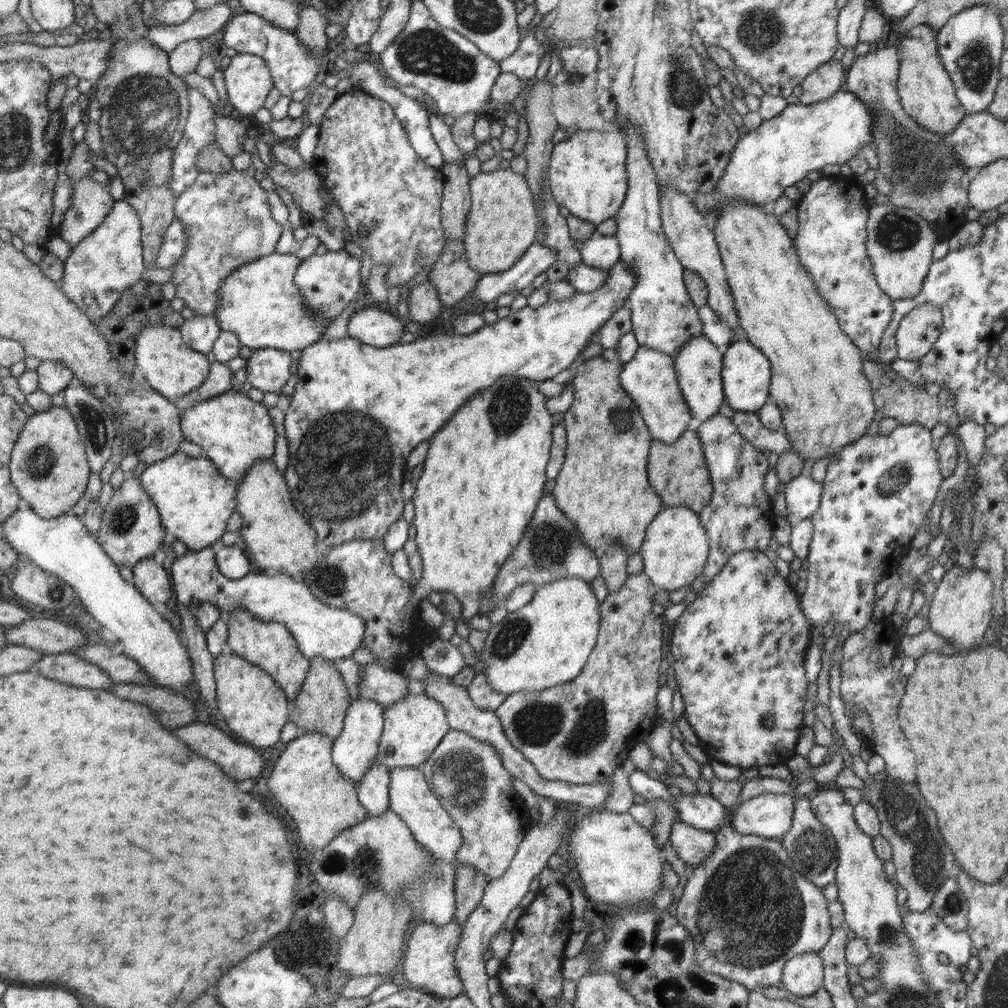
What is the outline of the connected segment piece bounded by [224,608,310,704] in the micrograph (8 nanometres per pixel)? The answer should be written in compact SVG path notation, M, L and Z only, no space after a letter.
M241 608L226 614L224 622L228 626L227 644L233 654L265 670L276 681L276 684L282 687L290 704L293 703L307 675L310 659L299 651L294 637L290 635L286 626L276 622L262 622L251 612Z

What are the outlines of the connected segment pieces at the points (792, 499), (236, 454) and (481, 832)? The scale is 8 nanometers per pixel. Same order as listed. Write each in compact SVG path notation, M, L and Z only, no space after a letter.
M800 474L785 486L783 493L789 512L803 519L810 518L819 507L823 491L822 483L814 481L811 476Z
M230 388L187 408L181 415L181 429L184 438L198 444L203 455L216 465L220 474L235 485L259 460L268 460L274 454L276 431L268 409L250 399L243 390Z
M451 728L418 768L431 786L432 794L460 829L463 843L458 849L455 866L474 867L489 880L500 878L534 823L513 789L510 773L495 748Z

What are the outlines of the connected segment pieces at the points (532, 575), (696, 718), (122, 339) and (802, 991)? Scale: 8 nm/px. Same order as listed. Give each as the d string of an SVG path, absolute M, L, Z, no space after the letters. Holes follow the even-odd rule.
M543 494L534 509L532 520L525 528L524 538L512 549L512 556L504 561L492 586L491 607L503 606L505 600L520 584L537 587L564 578L584 579L590 584L600 575L598 552L594 552L583 540L575 524L556 506L552 494Z
M740 551L729 558L726 565L720 570L714 579L706 585L694 602L688 604L686 610L677 618L670 640L670 659L671 665L675 668L675 679L678 688L682 694L685 704L683 715L694 728L696 736L701 742L703 751L710 760L717 760L730 764L730 766L739 766L742 770L751 767L760 766L780 766L795 755L796 743L798 742L801 730L805 727L804 705L808 692L808 679L805 671L805 653L804 650L812 644L812 635L810 634L810 622L803 613L800 606L800 594L796 593L795 588L790 585L787 579L780 576L779 571L774 565L774 561L767 558L763 551ZM769 714L772 716L772 727L762 725L762 717Z
M141 278L120 295L110 312L107 312L101 319L93 321L95 329L108 341L111 355L120 363L119 370L127 378L138 376L134 358L135 342L138 334L147 324L164 322L178 328L185 321L184 317L180 315L181 312L174 311L170 306L170 301L162 298L160 285Z
M818 952L793 956L782 969L783 994L810 996L823 986L823 962Z

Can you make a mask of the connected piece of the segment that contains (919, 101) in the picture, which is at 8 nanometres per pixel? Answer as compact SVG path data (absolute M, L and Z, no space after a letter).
M926 25L912 27L896 42L901 52L898 76L898 97L902 109L922 128L947 135L957 128L965 116L964 107L956 99L953 82L943 67L933 30Z

